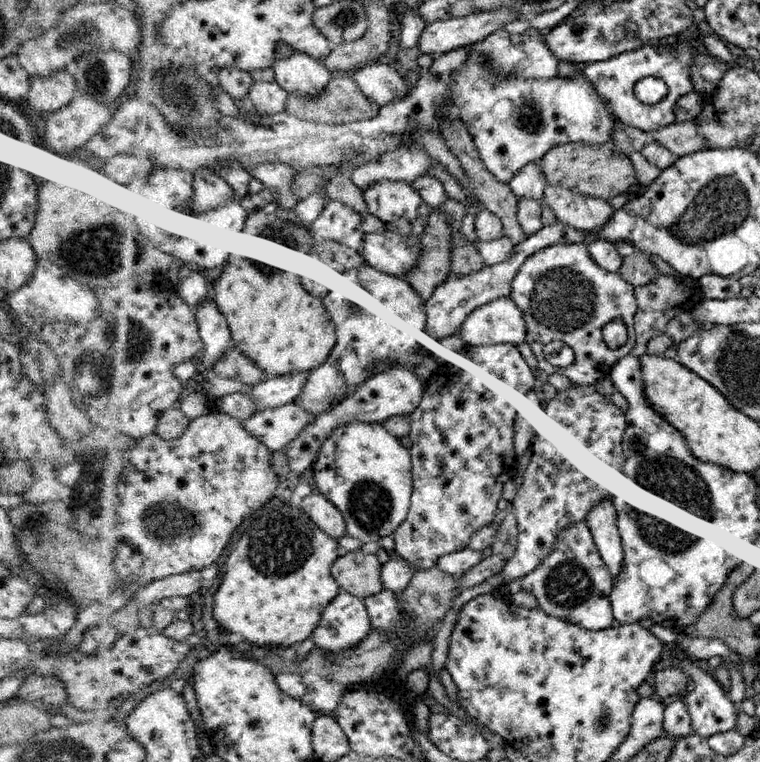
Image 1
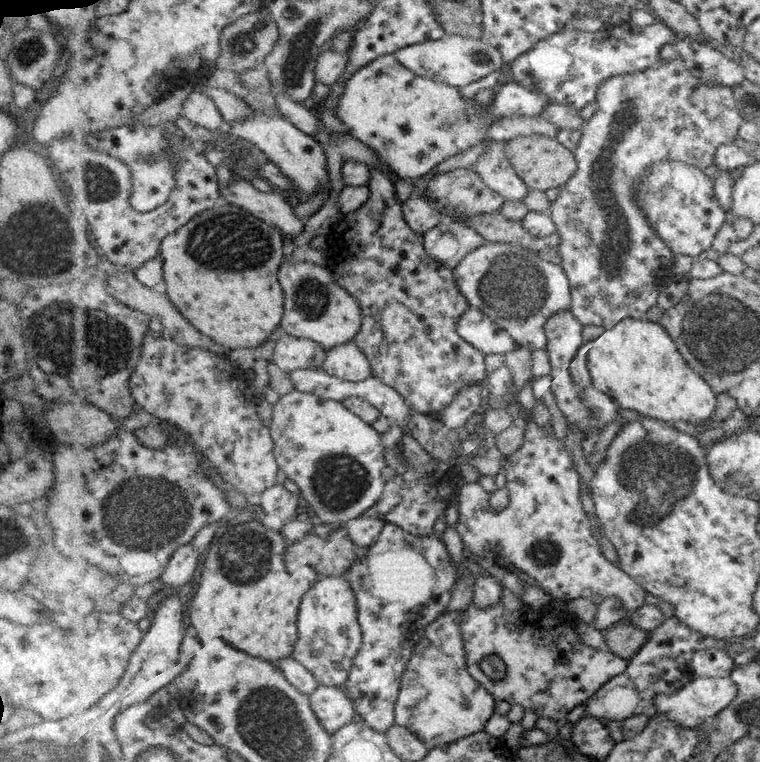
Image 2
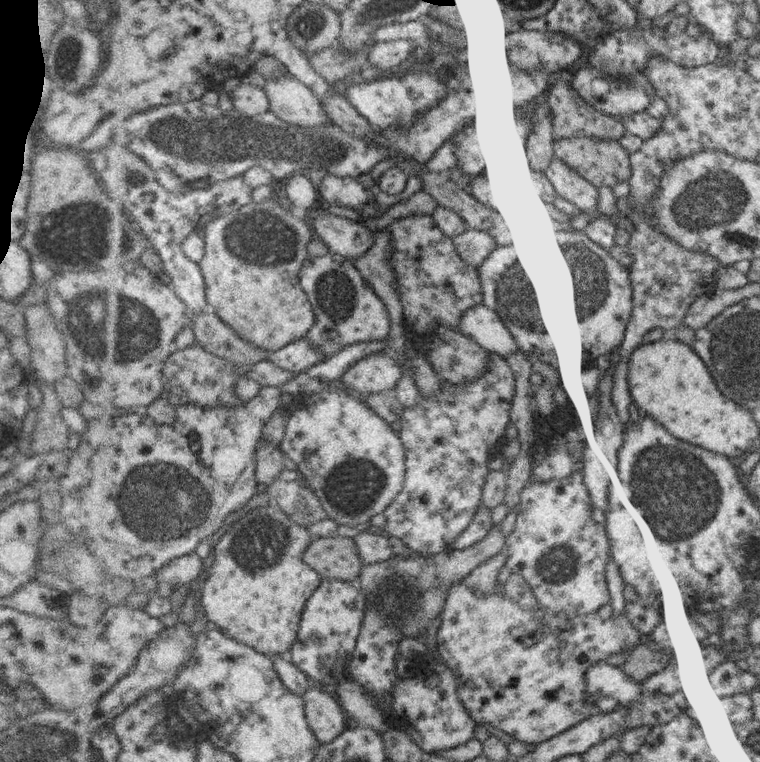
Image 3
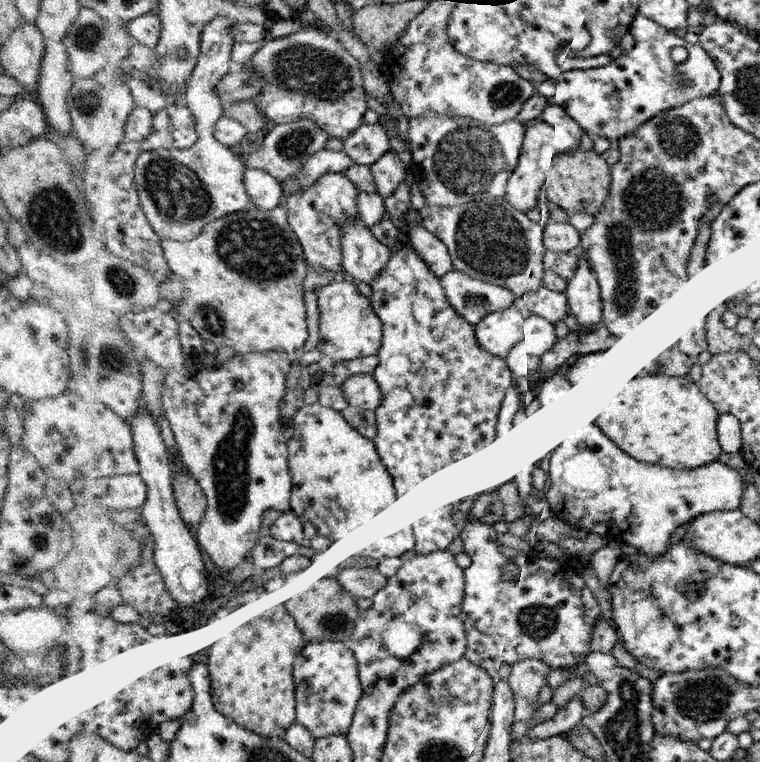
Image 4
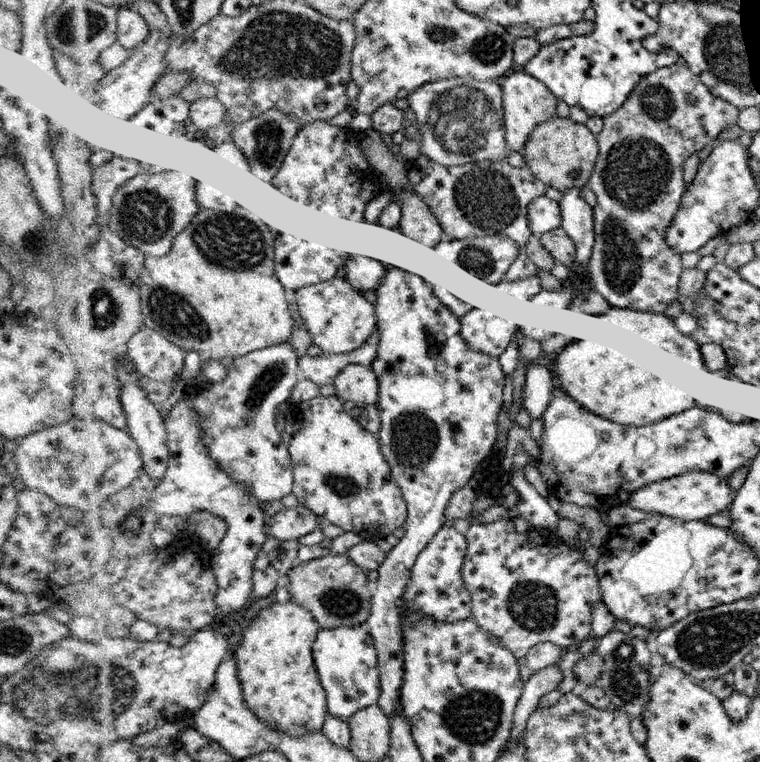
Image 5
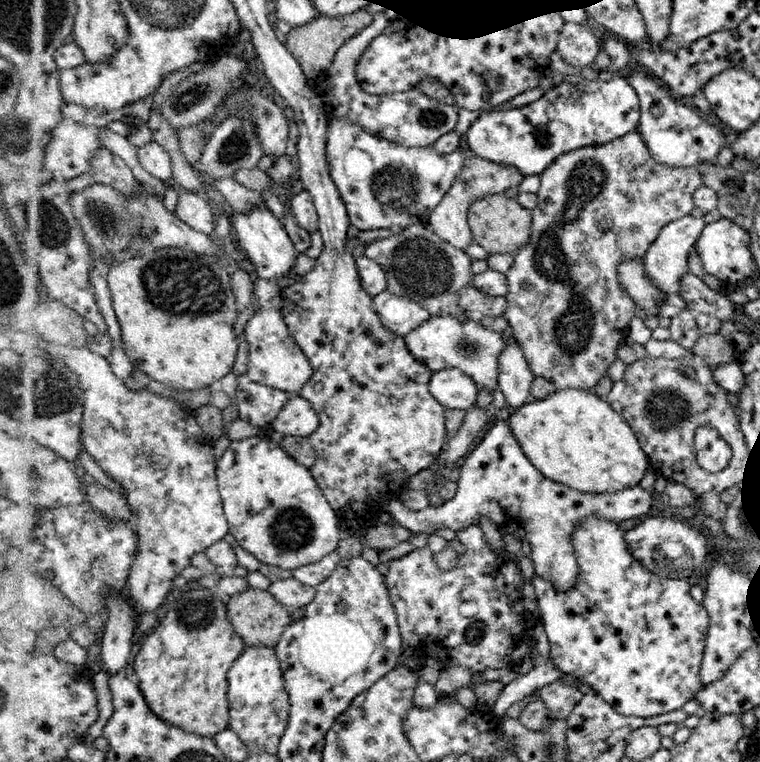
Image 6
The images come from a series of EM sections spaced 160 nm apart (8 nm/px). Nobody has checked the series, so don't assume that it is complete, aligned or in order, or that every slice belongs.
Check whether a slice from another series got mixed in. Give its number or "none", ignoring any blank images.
none

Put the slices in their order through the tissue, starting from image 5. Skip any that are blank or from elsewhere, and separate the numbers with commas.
5, 4, 6, 2, 3, 1

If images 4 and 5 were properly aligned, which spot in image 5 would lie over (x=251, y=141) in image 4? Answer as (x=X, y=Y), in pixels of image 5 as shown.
(x=227, y=118)

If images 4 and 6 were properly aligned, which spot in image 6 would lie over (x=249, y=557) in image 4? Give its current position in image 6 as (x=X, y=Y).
(x=186, y=583)

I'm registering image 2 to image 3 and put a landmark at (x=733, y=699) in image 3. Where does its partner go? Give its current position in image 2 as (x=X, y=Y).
(x=710, y=679)

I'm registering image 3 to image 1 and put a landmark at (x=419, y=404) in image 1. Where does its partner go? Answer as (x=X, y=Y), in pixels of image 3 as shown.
(x=404, y=386)

